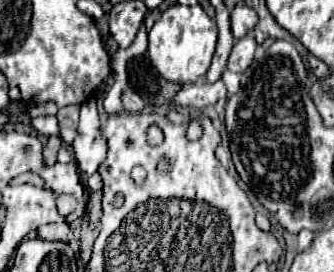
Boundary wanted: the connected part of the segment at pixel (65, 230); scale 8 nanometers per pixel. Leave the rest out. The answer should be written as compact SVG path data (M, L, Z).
M48 223L38 229L38 237L46 241L70 241L72 231L68 223Z

